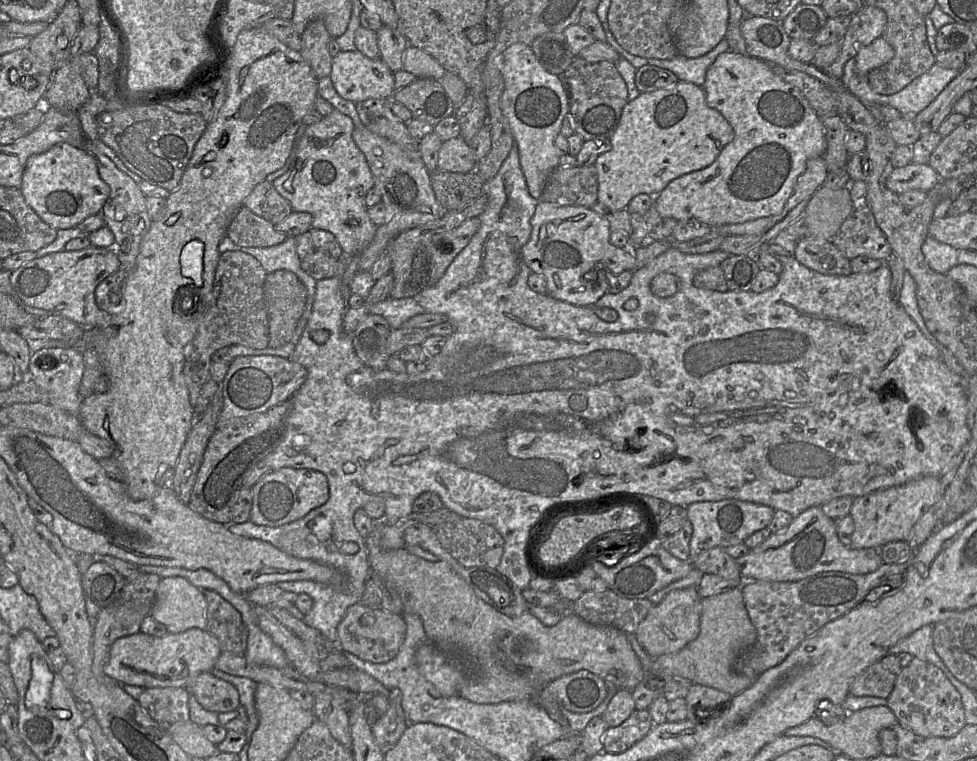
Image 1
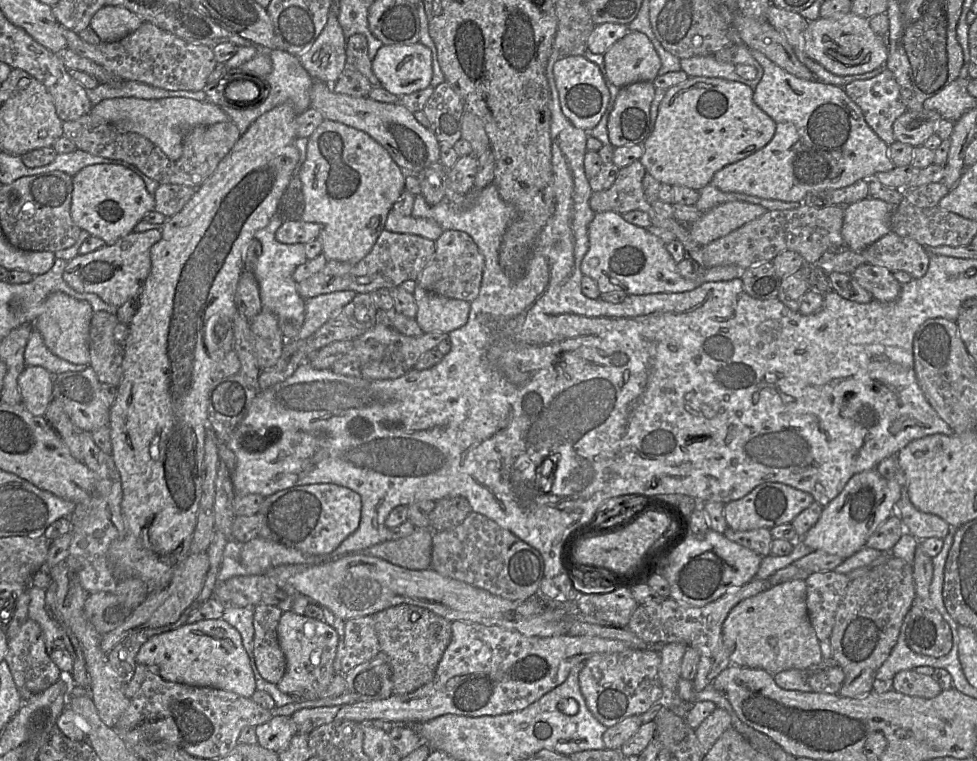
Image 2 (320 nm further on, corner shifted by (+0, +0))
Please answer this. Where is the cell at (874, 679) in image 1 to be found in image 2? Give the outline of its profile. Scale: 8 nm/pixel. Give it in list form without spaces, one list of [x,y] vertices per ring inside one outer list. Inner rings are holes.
[[[914,670],[898,672],[890,683],[892,690],[898,693],[925,699],[938,696],[942,690],[931,676],[918,674]]]

